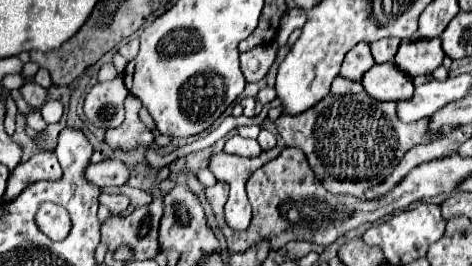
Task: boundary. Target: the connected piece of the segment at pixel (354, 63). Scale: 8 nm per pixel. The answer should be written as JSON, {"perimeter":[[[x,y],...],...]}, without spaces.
{"perimeter":[[[367,43],[355,45],[347,55],[341,65],[341,77],[349,81],[361,81],[363,73],[375,65],[375,59],[371,55],[371,49]]]}

